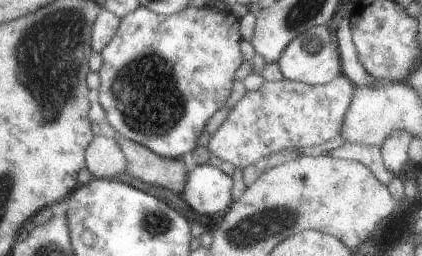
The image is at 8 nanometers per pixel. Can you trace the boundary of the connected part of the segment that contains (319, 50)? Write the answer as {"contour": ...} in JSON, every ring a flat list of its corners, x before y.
{"contour":[[316,25,306,29,304,32,298,33,288,42,276,60,284,79,319,85,327,83,329,80,342,74,339,52,337,48,334,48,334,44,330,40,330,28,329,25]]}

